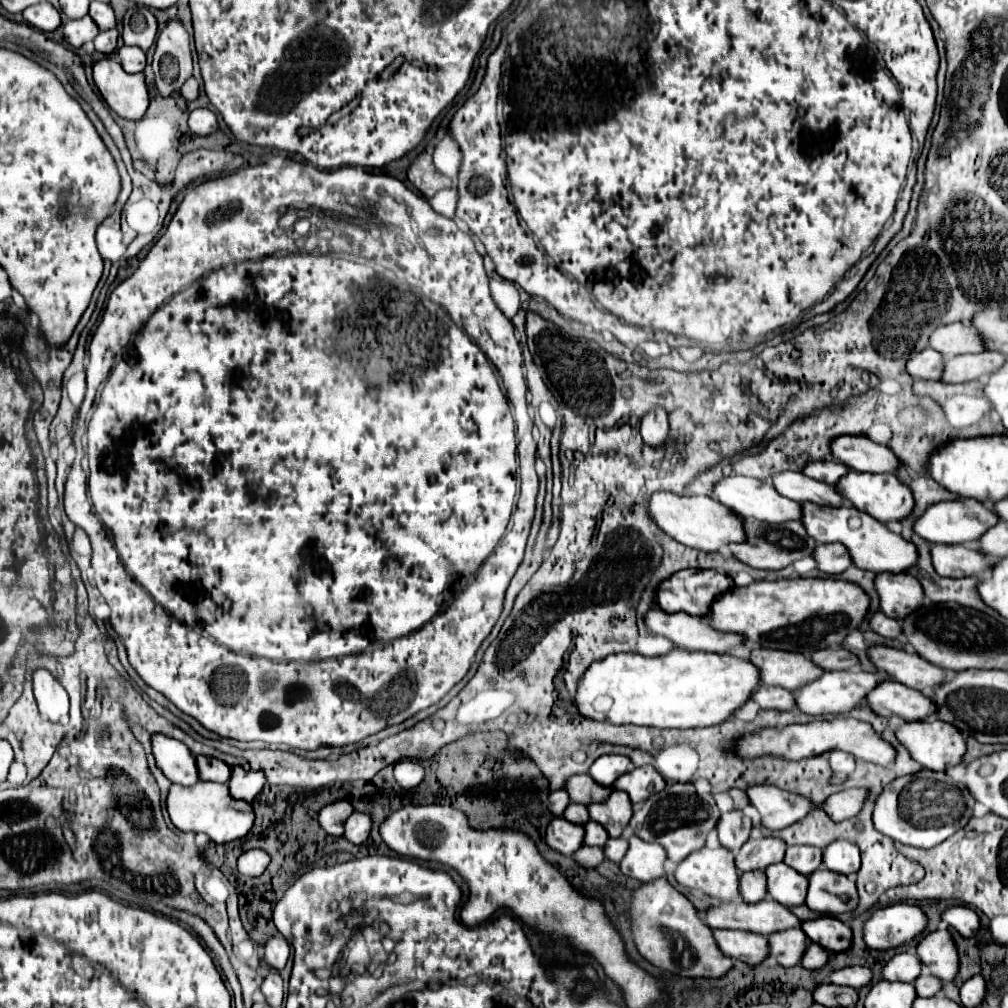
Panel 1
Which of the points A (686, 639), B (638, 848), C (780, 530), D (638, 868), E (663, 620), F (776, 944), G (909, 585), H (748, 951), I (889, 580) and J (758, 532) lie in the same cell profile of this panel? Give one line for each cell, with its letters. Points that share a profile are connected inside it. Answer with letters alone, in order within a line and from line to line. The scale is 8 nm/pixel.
A E
B D
C J
F
G I
H

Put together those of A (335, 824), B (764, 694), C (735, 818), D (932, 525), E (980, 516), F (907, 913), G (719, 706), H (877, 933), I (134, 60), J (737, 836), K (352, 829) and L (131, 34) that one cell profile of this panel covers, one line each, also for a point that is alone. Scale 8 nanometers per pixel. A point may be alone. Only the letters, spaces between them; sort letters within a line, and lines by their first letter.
A
B
C J
D E
F H
G
I
K
L

